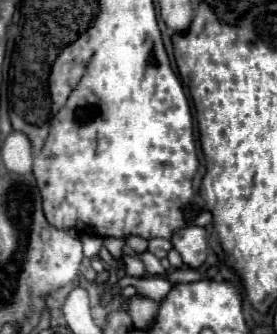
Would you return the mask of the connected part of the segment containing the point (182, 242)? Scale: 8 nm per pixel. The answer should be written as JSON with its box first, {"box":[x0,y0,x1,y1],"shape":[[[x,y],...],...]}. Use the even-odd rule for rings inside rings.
{"box":[173,226,207,268],"shape":[[[187,226],[173,234],[173,248],[181,254],[183,262],[191,268],[199,268],[207,258],[207,232],[199,226]]]}

